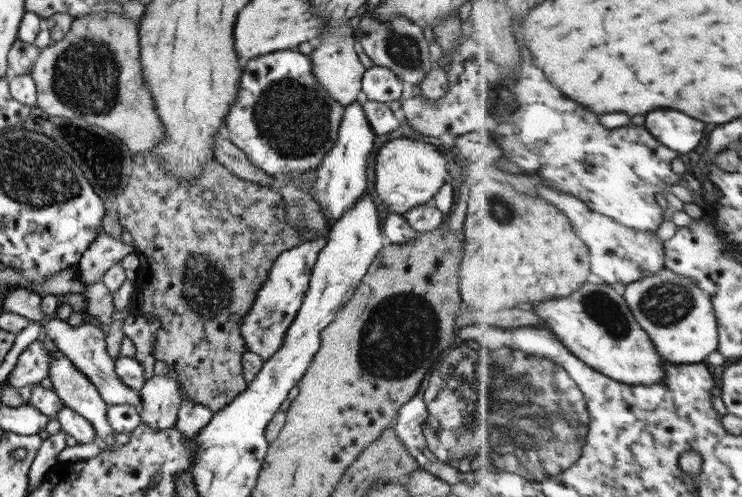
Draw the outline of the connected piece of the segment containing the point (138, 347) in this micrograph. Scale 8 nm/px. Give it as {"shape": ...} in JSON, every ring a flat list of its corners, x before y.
{"shape":[[129,316,133,322,128,322,126,326,133,326,132,331,126,331,134,345,135,353,133,358,143,367,143,381,147,381,153,375,153,332,149,328,149,322,141,316]]}

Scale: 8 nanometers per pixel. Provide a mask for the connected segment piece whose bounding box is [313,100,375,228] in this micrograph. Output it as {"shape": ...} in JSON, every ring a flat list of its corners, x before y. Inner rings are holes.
{"shape":[[353,101,344,107,337,128,337,142,327,150,321,162,315,168,313,198,317,202,320,214,324,217,324,226,331,227,345,211,350,210,363,196,366,186,366,158,373,147,373,130,361,110,361,101]]}

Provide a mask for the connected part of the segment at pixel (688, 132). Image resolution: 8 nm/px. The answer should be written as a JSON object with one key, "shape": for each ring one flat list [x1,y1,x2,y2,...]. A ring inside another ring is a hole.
{"shape":[[655,110,647,116,645,126,665,146,687,154,693,152,705,138,707,123,677,110]]}

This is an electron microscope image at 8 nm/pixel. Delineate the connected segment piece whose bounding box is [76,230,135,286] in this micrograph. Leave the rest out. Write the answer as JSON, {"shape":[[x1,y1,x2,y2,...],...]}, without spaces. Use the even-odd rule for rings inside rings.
{"shape":[[100,230,77,261,78,278,84,286,100,283,105,272,115,262,134,253,133,246,124,244,121,239,110,238]]}

